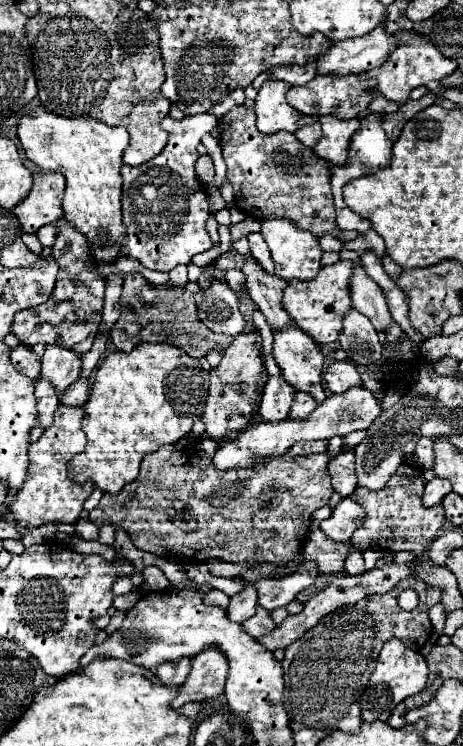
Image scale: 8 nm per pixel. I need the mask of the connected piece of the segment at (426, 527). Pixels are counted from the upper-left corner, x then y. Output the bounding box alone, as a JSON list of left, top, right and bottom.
[351,463,445,555]

